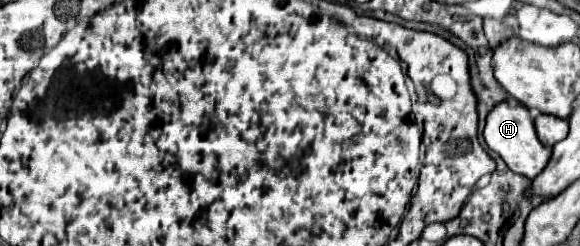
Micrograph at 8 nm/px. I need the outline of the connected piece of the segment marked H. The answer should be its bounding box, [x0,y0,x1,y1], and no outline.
[483,102,551,180]

